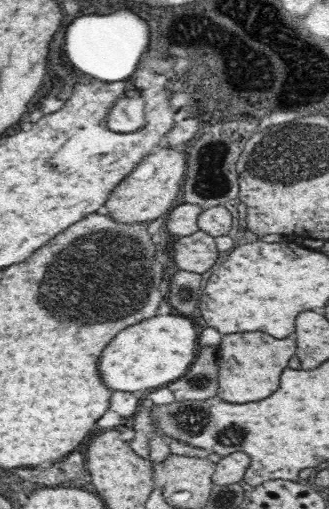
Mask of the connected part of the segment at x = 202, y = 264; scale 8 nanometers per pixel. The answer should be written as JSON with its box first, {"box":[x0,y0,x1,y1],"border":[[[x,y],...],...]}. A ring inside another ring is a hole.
{"box":[173,230,219,274],"border":[[[197,230],[191,235],[180,236],[173,245],[173,261],[177,269],[202,274],[216,265],[219,252],[214,237]]]}

